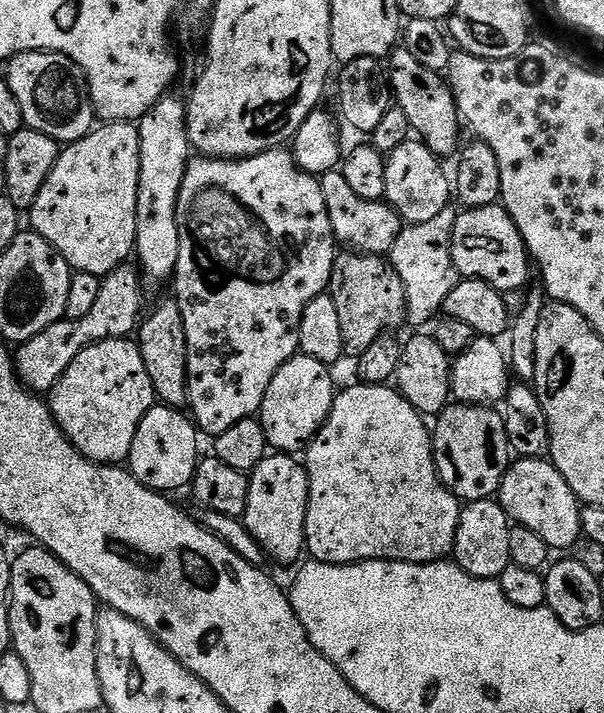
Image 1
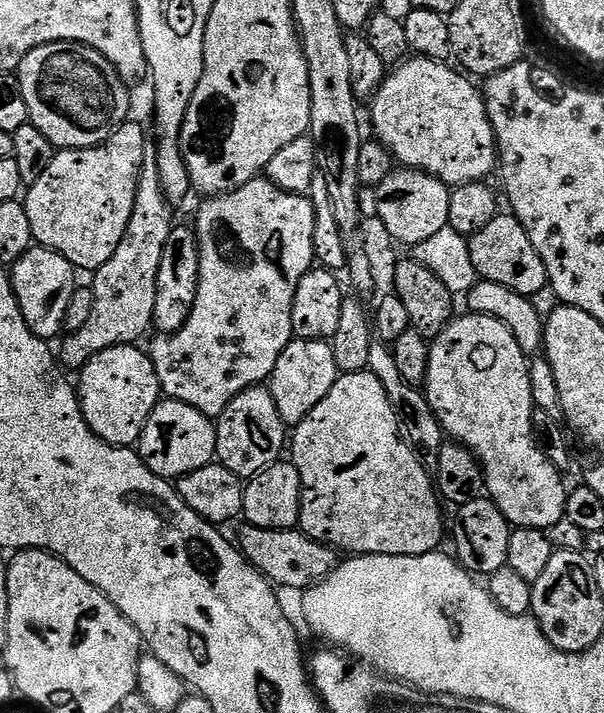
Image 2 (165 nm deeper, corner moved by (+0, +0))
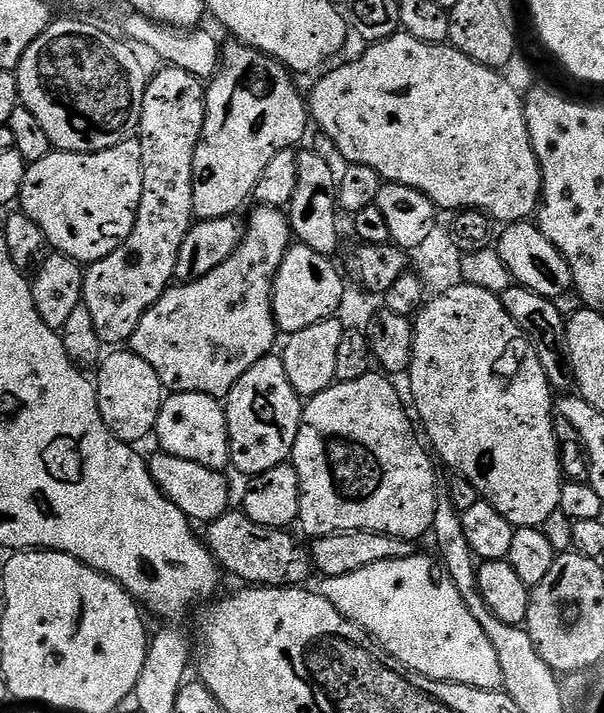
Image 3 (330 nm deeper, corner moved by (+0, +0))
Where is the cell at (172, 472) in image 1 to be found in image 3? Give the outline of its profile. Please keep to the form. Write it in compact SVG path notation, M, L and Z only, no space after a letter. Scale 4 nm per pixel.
M174 392L165 399L158 414L154 440L157 440L159 451L174 454L174 458L186 458L186 462L198 462L215 472L227 469L230 464L230 442L228 441L228 419L224 413L225 405L217 397L206 394Z

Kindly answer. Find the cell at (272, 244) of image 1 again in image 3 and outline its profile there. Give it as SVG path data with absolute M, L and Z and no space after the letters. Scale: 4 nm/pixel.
M263 206L254 208L252 217L247 217L244 237L238 246L238 250L234 250L234 254L230 254L230 258L226 258L226 262L222 262L222 266L210 270L210 274L206 274L197 280L177 283L169 288L162 294L162 298L158 298L158 302L154 302L154 306L150 306L150 310L146 310L146 314L142 314L142 322L138 322L138 330L134 330L130 341L130 351L138 354L138 358L142 358L142 362L147 362L154 369L154 374L158 374L162 386L169 393L189 392L190 394L206 394L207 396L226 398L238 382L238 378L242 378L242 374L246 374L246 370L250 370L250 366L254 366L254 362L258 362L263 356L269 355L275 349L272 347L276 344L278 329L272 309L272 283L282 266L282 258L286 258L294 237L292 226L288 223L288 217L281 209Z

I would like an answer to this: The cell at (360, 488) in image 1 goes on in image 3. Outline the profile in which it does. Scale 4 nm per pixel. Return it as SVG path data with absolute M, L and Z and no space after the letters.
M369 374L345 384L337 382L303 405L290 463L300 479L298 524L304 527L308 538L346 530L366 530L416 542L419 536L427 537L431 533L436 509L437 465L429 449L422 443L410 412L408 417L392 385L395 383L387 375L376 375Z

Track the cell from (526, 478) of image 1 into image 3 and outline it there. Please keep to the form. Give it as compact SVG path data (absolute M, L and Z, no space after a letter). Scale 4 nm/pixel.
M465 282L445 293L433 295L416 313L412 329L414 330L414 350L412 351L412 365L406 373L406 381L408 380L409 386L412 387L412 400L416 403L417 412L415 415L418 420L418 415L420 415L419 423L422 425L422 432L426 440L426 435L428 435L427 443L430 445L431 451L435 453L438 460L438 455L440 455L439 463L441 465L444 463L446 467L453 468L457 477L471 482L476 488L476 493L487 504L494 506L494 510L498 510L498 514L502 514L502 518L506 518L506 522L510 522L513 529L544 528L547 525L547 520L552 515L554 517L557 515L562 486L566 479L560 471L560 445L557 444L553 424L554 396L552 400L552 395L554 395L554 389L548 383L548 375L538 358L535 343L524 335L524 331L516 325L514 318L510 318L510 314L506 314L503 299L499 295L483 289L482 286L470 285Z

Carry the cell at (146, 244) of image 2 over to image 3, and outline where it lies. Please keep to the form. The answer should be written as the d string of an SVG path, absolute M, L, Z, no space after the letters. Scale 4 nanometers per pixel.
M161 67L156 77L147 81L142 102L142 114L138 139L142 146L142 202L138 206L138 218L134 222L134 230L114 254L106 254L106 258L95 260L87 265L84 273L84 299L82 303L90 310L90 318L94 318L94 330L98 330L98 338L104 346L124 346L129 343L138 330L138 322L142 322L142 314L162 298L162 294L173 287L178 266L178 250L182 246L182 238L191 230L194 217L192 215L192 195L194 194L194 150L200 141L204 125L204 93L205 85L194 74L181 68Z

